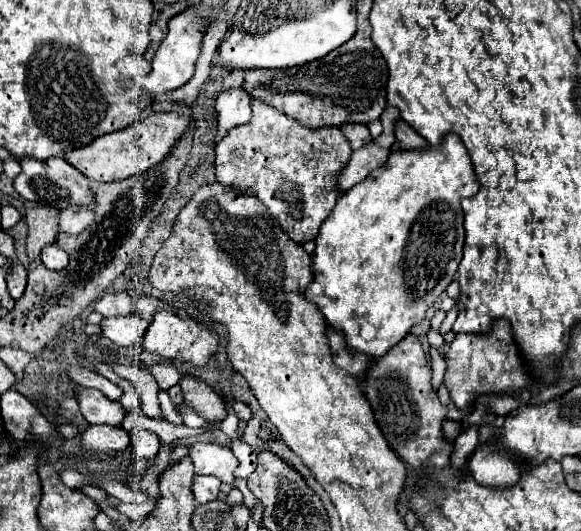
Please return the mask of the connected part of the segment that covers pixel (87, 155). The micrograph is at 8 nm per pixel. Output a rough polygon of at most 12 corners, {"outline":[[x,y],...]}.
{"outline":[[152,112],[66,160],[96,182],[140,174],[168,158],[194,122]]}

